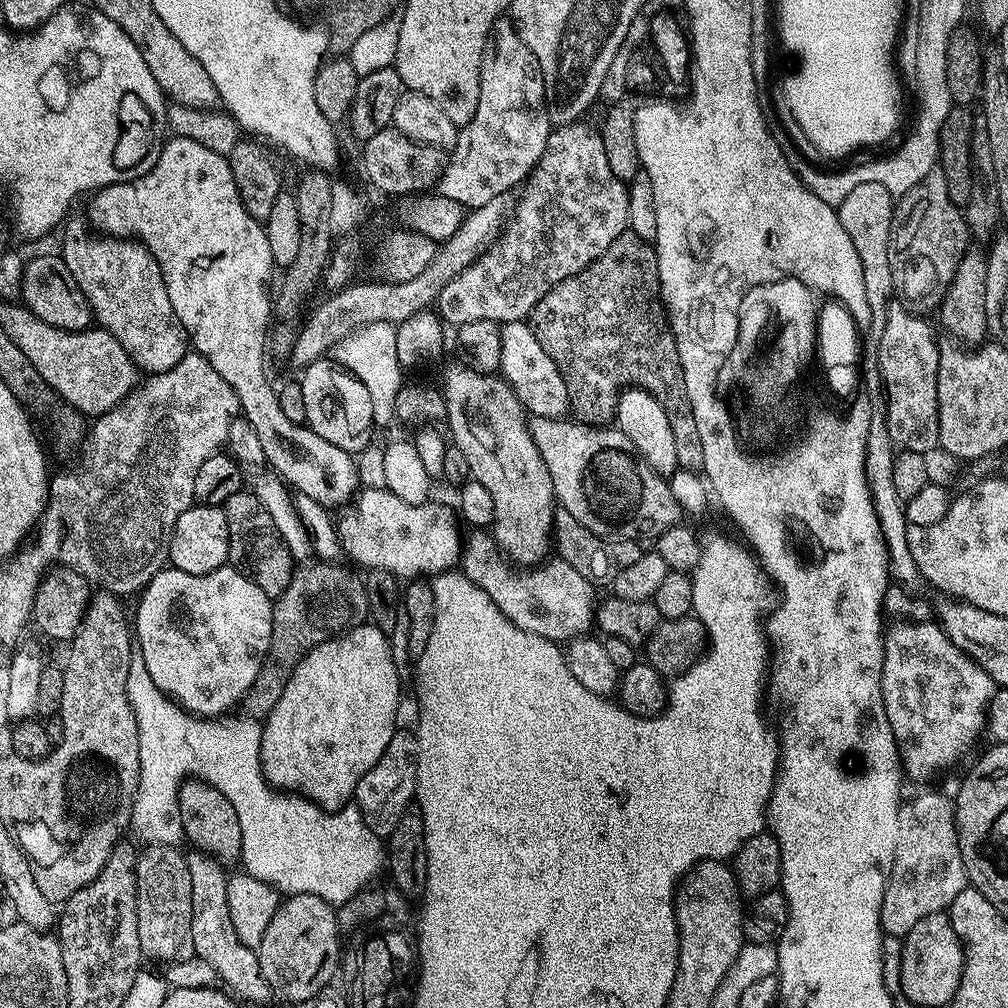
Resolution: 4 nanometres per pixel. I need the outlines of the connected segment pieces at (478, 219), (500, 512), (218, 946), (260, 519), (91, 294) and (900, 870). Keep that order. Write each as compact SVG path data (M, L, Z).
M507 195L490 198L490 202L471 209L465 215L462 226L458 226L458 230L454 230L454 234L450 234L450 238L437 247L434 262L430 262L430 266L426 266L426 270L422 270L418 278L410 278L410 282L397 284L353 282L347 288L331 293L327 297L329 300L318 305L316 310L312 314L310 312L301 323L300 332L296 335L294 342L290 364L293 364L297 370L306 369L316 360L327 357L335 349L336 344L342 342L342 338L346 338L357 328L364 328L368 324L378 322L404 324L406 318L425 311L451 280L458 278L458 274L462 274L464 268L470 267L496 243L510 212L508 199Z
M459 363L450 365L444 372L442 391L446 425L452 431L451 443L458 450L462 450L466 462L470 462L471 479L486 486L486 494L490 494L490 499L494 501L490 535L513 565L535 566L545 563L554 544L552 523L556 517L558 501L550 470L546 470L546 462L542 462L542 454L538 454L538 446L534 446L534 438L528 429L529 417L524 411L524 403L499 375L479 372L468 367L467 363Z
M193 851L191 855L187 861L192 891L192 941L196 955L218 970L221 985L233 997L249 1000L252 1004L264 1004L270 997L270 989L266 978L262 978L257 949L246 946L246 942L238 938L234 922L230 922L230 906L226 903L229 873L225 865L204 852Z
M241 490L222 505L226 514L226 526L230 530L230 546L228 547L228 564L250 578L267 596L282 595L286 586L290 586L290 578L294 571L294 561L290 550L281 542L270 514L258 502L251 491Z
M69 219L62 228L62 233L64 232L62 259L70 274L74 274L74 282L78 282L85 300L92 308L95 323L110 334L114 334L118 342L122 342L122 350L126 350L126 354L134 361L137 369L144 371L145 368L145 373L155 374L168 372L174 366L178 366L180 359L189 355L190 341L184 327L180 325L180 319L174 314L170 294L166 294L162 270L148 247L131 238L97 234L83 219L71 220Z
M924 792L921 796L916 796L912 801L905 803L901 807L898 814L898 846L896 847L896 857L892 863L892 872L888 876L888 885L884 891L882 898L882 914L880 915L880 927L884 929L885 933L890 936L899 938L904 937L910 930L914 930L914 926L922 918L926 918L926 914L934 914L935 912L942 912L947 910L954 902L954 898L958 898L958 894L962 894L964 888L969 887L968 875L966 874L966 866L962 866L962 854L958 846L958 834L956 833L956 810L951 799L948 800L940 792Z

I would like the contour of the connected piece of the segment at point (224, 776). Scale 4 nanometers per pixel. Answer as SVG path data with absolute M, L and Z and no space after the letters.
M136 658L133 659L130 666L130 678L126 678L126 694L130 698L130 706L134 710L134 718L138 722L138 758L140 759L140 781L136 787L136 797L132 803L132 822L130 825L131 831L137 832L144 839L144 842L154 844L172 844L174 838L172 835L177 835L178 821L180 811L178 810L178 790L185 779L192 777L198 780L205 780L210 786L214 786L214 790L218 790L225 796L226 802L230 802L230 806L234 806L234 814L238 814L238 826L242 826L242 850L240 851L239 863L244 864L243 871L249 876L258 878L262 882L271 884L273 888L284 894L314 894L318 898L322 898L333 906L344 904L348 899L353 898L363 888L369 887L373 883L372 880L376 876L376 871L379 868L383 869L386 864L386 848L382 843L381 837L375 836L362 818L362 814L356 808L355 803L349 802L347 806L340 809L338 812L326 812L323 808L319 808L312 801L304 799L302 796L295 795L291 792L281 792L272 787L267 780L264 779L264 772L260 768L260 743L262 742L263 723L258 720L249 720L247 718L239 718L230 724L220 724L224 722L208 721L204 718L197 718L184 711L175 700L168 699L164 693L158 690L158 686L154 686L154 682L150 678L150 674L146 670L144 661Z

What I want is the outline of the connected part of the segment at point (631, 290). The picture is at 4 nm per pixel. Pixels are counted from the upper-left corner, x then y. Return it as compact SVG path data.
M630 230L618 234L618 238L614 238L614 242L610 242L610 246L606 246L606 250L594 263L583 268L578 274L574 274L570 278L558 282L538 301L532 311L530 323L532 325L532 333L538 338L538 342L542 342L542 350L546 350L546 354L550 354L550 358L554 358L558 370L564 375L571 411L573 413L577 412L580 415L577 417L583 423L593 426L607 425L616 415L616 400L625 388L631 386L646 390L651 396L658 398L658 402L664 407L666 414L670 418L670 426L674 430L674 447L678 449L680 468L685 472L703 473L706 457L702 450L702 438L698 435L700 428L694 422L694 410L690 406L690 394L686 394L686 378L684 377L682 362L678 354L676 336L672 332L671 326L668 325L668 314L665 312L664 302L660 298L660 275L658 274L656 249L649 241L638 238L638 234L634 234Z

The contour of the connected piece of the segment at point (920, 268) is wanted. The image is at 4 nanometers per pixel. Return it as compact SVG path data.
M940 167L932 169L918 186L903 193L894 208L894 227L890 250L890 270L892 271L892 287L904 295L903 303L913 313L928 314L931 310L939 309L942 298L954 278L960 265L960 255L970 247L968 224L964 221L961 205L950 202L950 194L946 194L946 178Z

